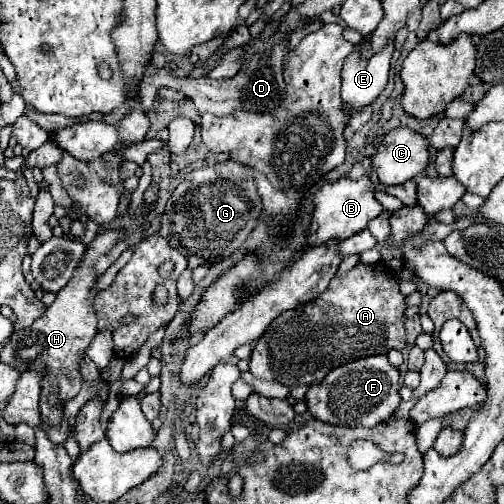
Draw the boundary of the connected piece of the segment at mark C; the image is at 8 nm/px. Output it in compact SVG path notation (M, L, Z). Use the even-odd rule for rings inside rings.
M412 129L390 131L372 155L372 171L384 187L402 185L428 165L428 141Z

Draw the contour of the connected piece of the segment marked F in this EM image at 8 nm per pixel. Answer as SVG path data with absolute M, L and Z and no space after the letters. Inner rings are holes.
M372 355L346 363L326 375L322 383L316 383L306 393L308 413L330 425L342 427L376 427L386 421L400 403L398 395L398 369L390 365L386 355ZM328 391L328 395L326 395ZM328 403L328 407L326 407Z

